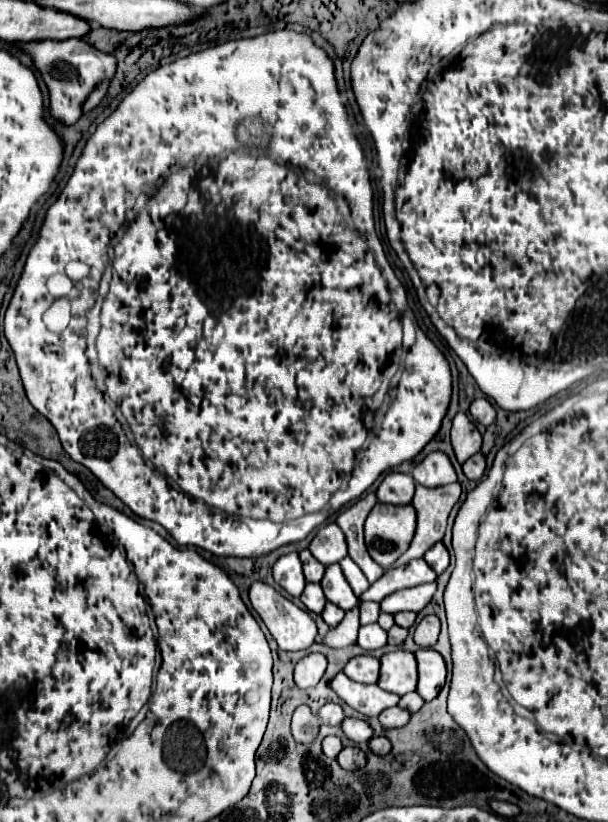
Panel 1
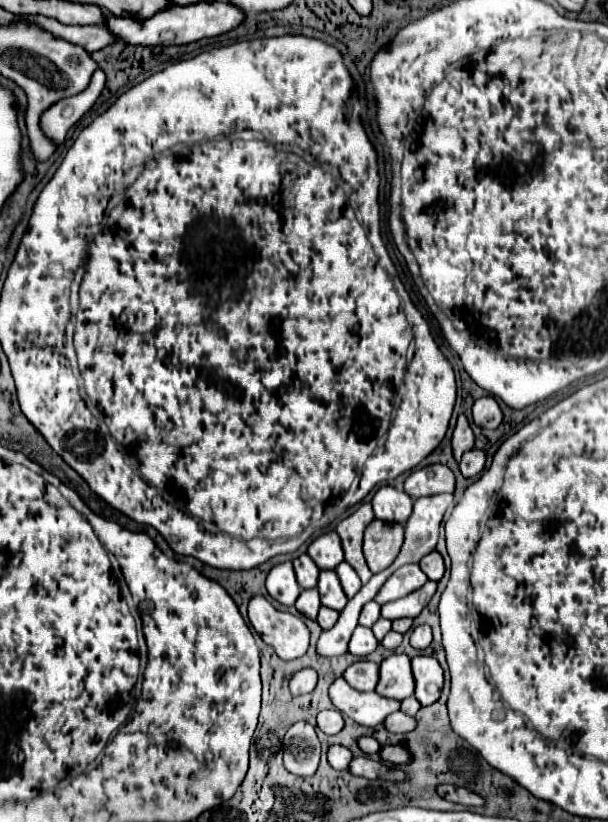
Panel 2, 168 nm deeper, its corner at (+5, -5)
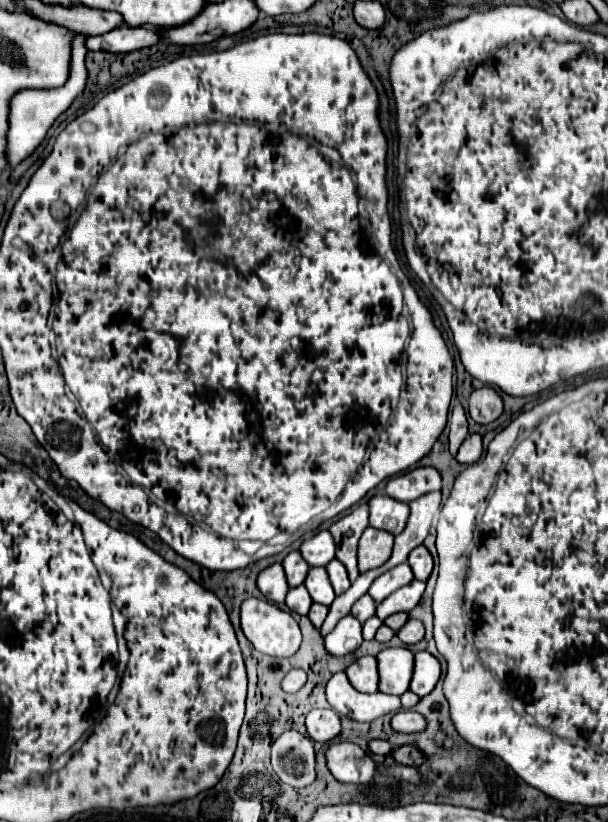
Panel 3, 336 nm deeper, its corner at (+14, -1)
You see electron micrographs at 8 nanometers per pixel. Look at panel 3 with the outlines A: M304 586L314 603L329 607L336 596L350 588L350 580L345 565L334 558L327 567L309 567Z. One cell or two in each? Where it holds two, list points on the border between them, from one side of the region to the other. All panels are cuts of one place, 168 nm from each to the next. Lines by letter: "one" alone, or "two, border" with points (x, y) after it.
A: two, border (326, 567), (325, 571), (336, 595)

